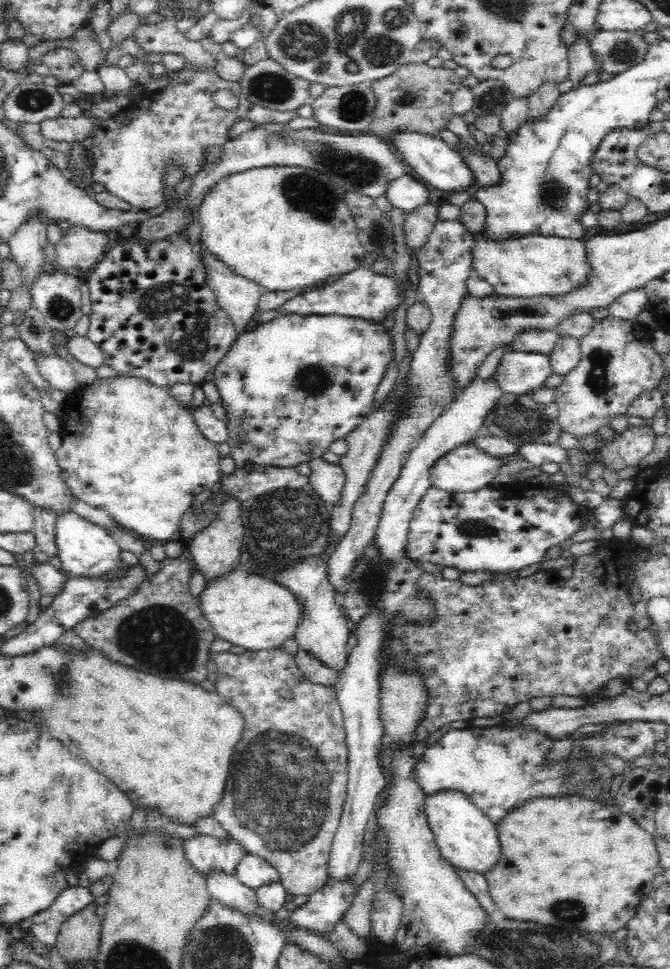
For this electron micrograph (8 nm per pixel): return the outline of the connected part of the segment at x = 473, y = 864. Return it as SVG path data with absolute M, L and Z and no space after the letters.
M438 791L436 794L427 795L424 808L440 854L456 870L464 869L484 875L498 862L501 853L498 829L464 793Z

